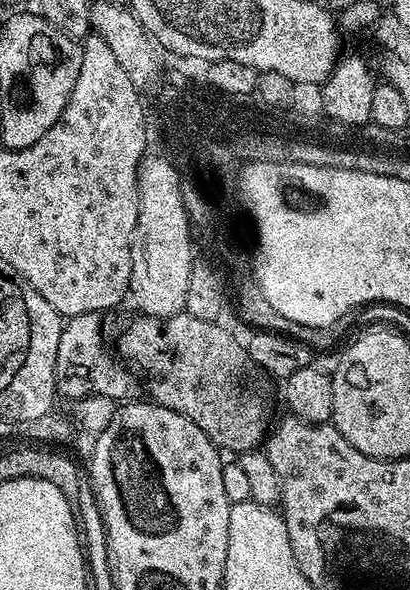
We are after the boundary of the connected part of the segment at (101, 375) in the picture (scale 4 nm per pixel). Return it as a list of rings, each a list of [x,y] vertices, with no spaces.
[[[85,313],[69,318],[64,324],[57,348],[55,388],[59,396],[66,396],[70,401],[94,394],[108,397],[115,401],[133,400],[140,391],[137,376],[124,366],[116,357],[108,353],[104,345],[101,314]]]

